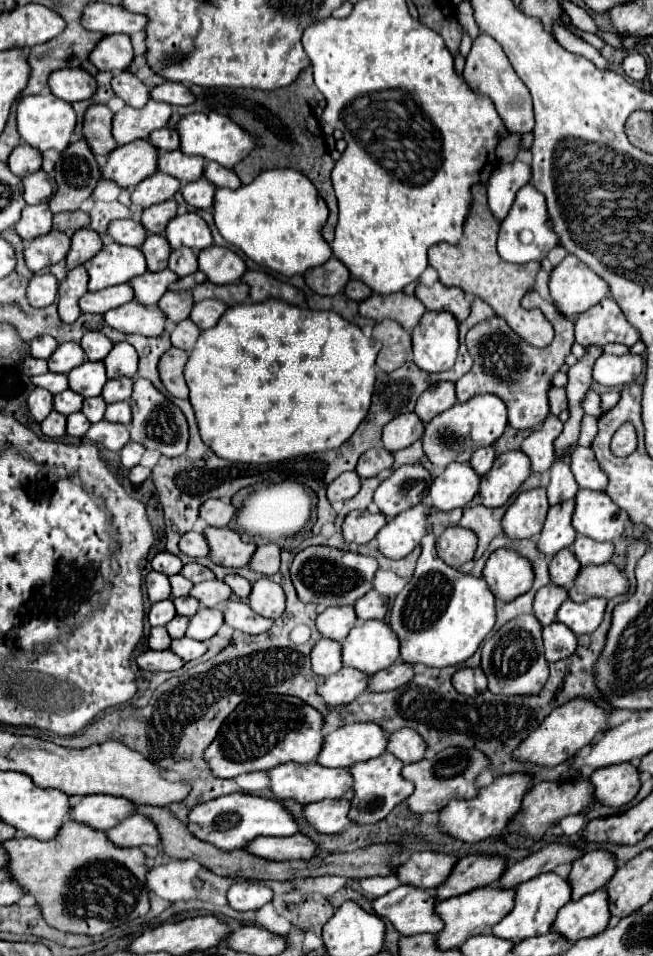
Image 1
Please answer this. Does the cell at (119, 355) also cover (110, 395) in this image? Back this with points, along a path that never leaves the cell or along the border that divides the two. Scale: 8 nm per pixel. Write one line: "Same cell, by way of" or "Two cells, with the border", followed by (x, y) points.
Two cells, with the border (108, 380), (120, 379), (125, 377), (134, 378)

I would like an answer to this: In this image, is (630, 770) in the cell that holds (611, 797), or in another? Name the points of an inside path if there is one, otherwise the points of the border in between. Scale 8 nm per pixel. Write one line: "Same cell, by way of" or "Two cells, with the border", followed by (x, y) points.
Same cell, by way of (614, 796)

